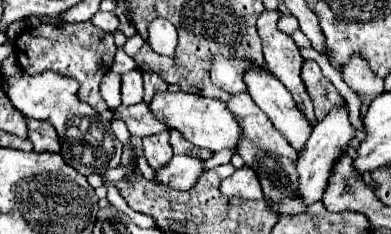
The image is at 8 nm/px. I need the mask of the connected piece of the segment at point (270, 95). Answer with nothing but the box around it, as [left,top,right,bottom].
[244,71,312,151]

